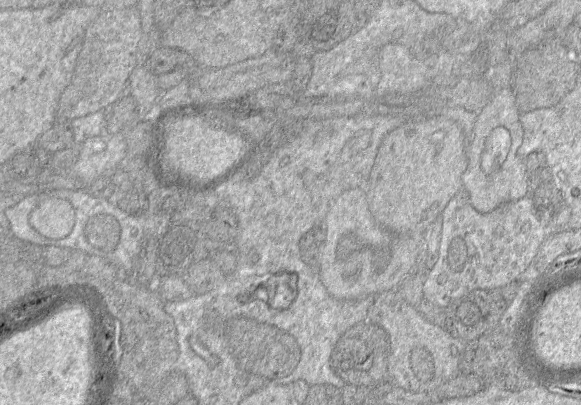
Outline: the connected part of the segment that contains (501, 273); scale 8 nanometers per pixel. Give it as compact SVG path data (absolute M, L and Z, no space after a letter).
M461 189L449 201L441 217L438 260L423 283L423 298L442 308L475 289L507 285L527 269L546 238L546 230L537 218L530 196L482 214L472 206L468 193Z

